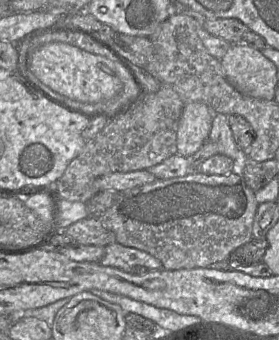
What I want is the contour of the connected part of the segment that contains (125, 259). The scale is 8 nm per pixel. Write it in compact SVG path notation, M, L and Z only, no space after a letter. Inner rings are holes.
M117 241L105 246L105 255L99 264L130 273L133 273L133 268L137 265L145 266L149 270L163 269L159 259L137 248L126 247Z

